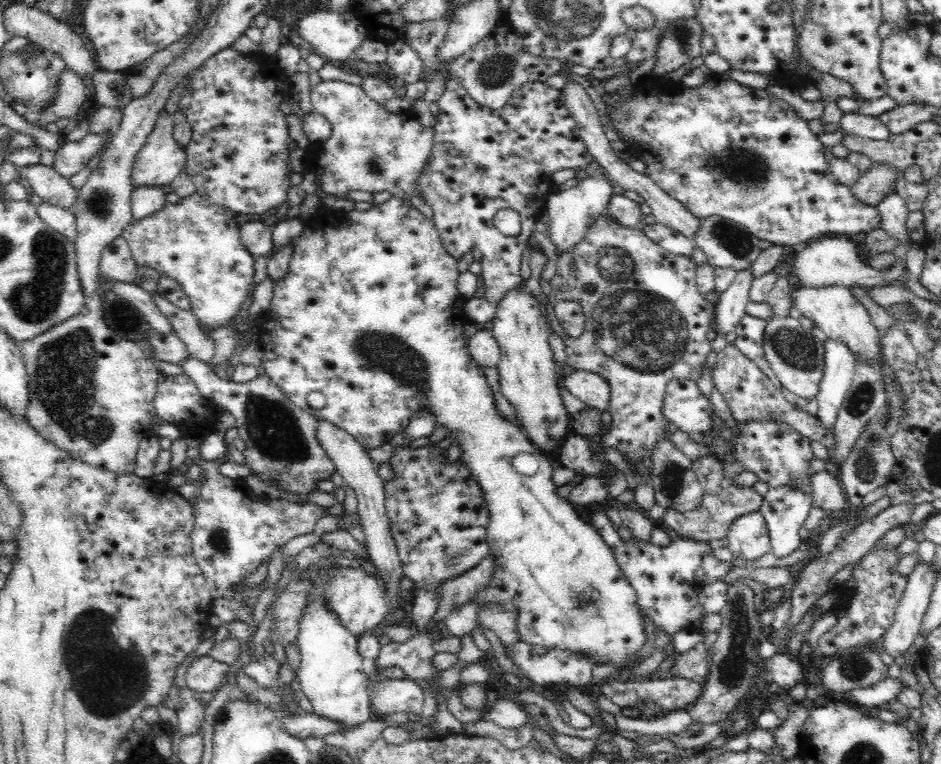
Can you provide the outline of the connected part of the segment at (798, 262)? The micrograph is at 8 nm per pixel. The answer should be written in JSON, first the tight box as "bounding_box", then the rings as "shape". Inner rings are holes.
{"bounding_box":[794,235,910,289],"shape":[[[824,235],[816,240],[810,242],[806,247],[798,252],[794,252],[794,268],[796,269],[796,276],[794,281],[799,281],[804,286],[832,286],[834,284],[841,284],[842,286],[862,286],[862,288],[872,288],[877,286],[890,286],[896,285],[896,287],[902,287],[902,289],[910,288],[907,286],[905,274],[908,270],[906,266],[906,252],[908,247],[904,244],[897,245],[892,254],[895,256],[895,262],[888,270],[879,270],[873,268],[866,262],[862,263],[860,257],[856,253],[856,246],[852,241],[847,239],[844,235]]]}

